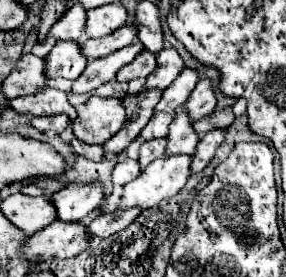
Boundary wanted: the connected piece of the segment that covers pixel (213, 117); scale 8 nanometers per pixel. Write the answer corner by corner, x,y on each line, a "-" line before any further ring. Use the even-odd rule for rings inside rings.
224,107
222,111
214,111
214,113
206,115
206,117
202,117
200,121
194,121
194,129
202,135
202,133
214,129
214,127
226,129
226,127
230,127
234,123
234,119
236,119
236,115
232,113
232,107

